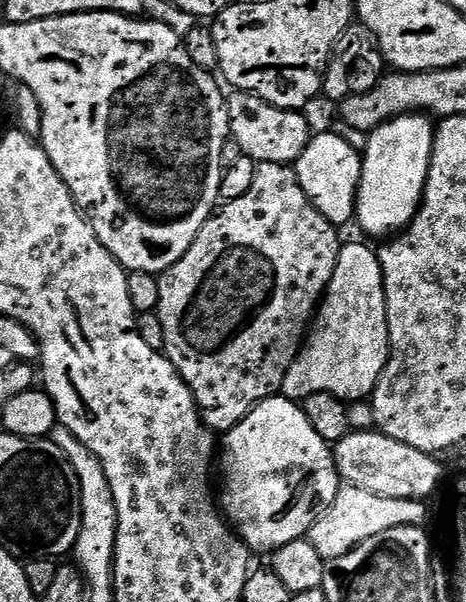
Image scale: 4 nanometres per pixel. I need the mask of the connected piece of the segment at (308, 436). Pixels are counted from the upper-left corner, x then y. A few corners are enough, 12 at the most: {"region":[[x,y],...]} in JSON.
{"region":[[347,243],[285,374],[221,440],[221,508],[271,554],[341,487],[304,409],[391,357],[374,247]]}

